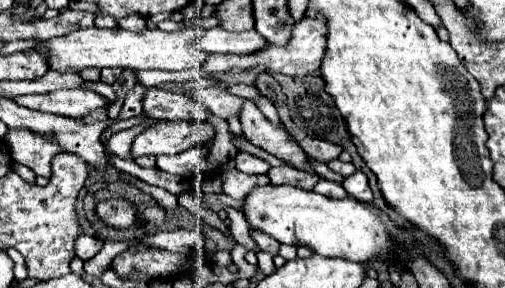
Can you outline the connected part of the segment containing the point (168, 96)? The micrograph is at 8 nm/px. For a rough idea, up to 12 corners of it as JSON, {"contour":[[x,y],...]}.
{"contour":[[145,88],[143,110],[161,120],[207,120],[185,94]]}

